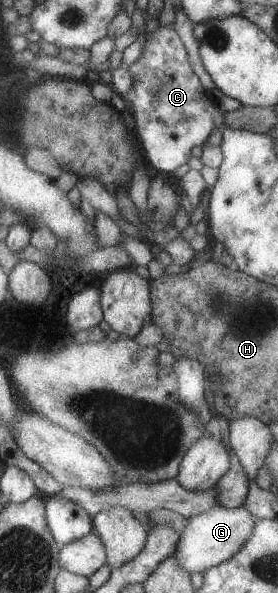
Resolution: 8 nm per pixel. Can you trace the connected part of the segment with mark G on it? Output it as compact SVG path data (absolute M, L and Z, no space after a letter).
M215 506L193 517L184 519L180 528L180 536L177 541L177 549L174 553L177 563L191 573L201 573L210 567L229 561L251 537L253 527L257 523L257 517L251 515L244 506L238 508L226 508Z

